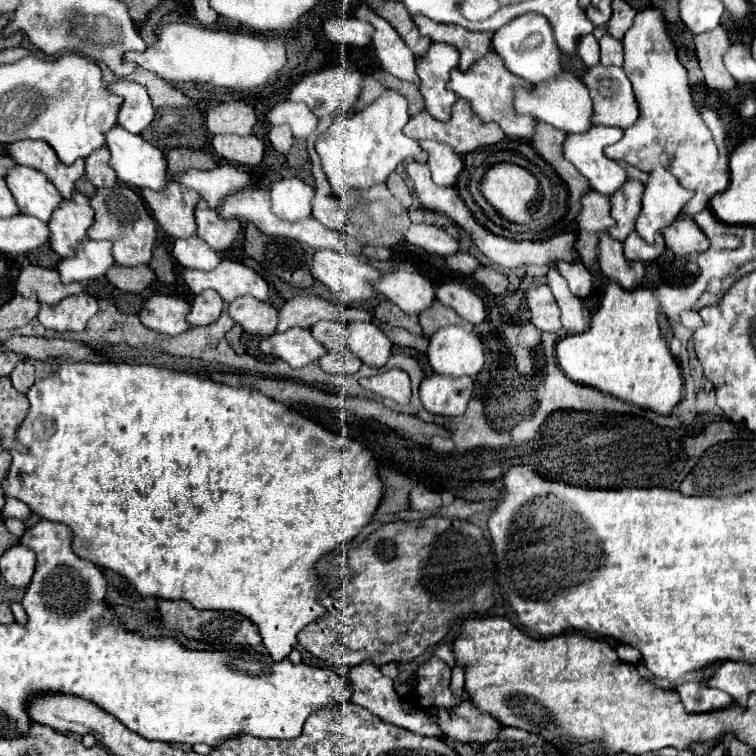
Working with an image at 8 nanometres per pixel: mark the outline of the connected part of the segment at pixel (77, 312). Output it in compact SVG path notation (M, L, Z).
M90 294L68 296L56 306L42 304L38 320L42 326L52 330L74 330L80 332L86 328L86 322L98 312L98 302Z

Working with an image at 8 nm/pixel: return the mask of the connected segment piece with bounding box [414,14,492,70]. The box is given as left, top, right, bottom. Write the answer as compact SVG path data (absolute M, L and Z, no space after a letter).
M422 14L414 16L422 36L428 36L432 42L448 42L460 52L460 70L468 70L476 58L482 58L492 48L492 32L470 32L456 24L440 24Z

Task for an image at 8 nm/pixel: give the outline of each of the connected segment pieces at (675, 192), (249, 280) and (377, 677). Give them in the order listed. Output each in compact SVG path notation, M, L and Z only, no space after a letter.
M654 168L644 184L642 210L636 218L636 232L640 238L652 244L656 232L670 226L692 196L694 192L682 188L668 170Z
M222 260L212 272L200 270L182 270L182 280L192 290L192 294L200 294L202 290L216 290L224 302L232 302L238 296L254 296L258 300L268 300L268 284L262 276L258 276L252 268L234 262Z
M364 660L364 662L356 664L350 670L350 680L352 680L352 686L354 686L354 694L352 694L352 702L354 704L360 704L360 706L368 708L372 714L380 716L382 720L386 720L390 724L396 724L396 726L402 726L402 728L408 728L408 730L412 730L416 734L442 736L442 728L426 712L422 712L422 714L408 714L406 712L402 698L394 690L394 682L388 676L384 676L372 662Z

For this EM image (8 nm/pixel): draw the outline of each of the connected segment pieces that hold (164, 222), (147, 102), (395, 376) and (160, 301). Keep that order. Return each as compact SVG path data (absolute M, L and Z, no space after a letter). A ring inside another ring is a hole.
M170 180L160 192L142 188L140 194L166 234L174 238L188 238L196 234L194 206L200 200L200 194L176 184L174 180Z
M118 80L106 86L112 94L122 98L122 106L118 112L118 122L132 134L140 134L154 118L154 108L148 92L128 80Z
M400 368L386 370L386 372L370 376L370 378L360 378L360 384L374 394L382 394L384 398L392 398L396 404L410 402L410 394L412 394L410 392L410 378Z
M152 294L144 300L144 308L138 316L146 328L152 328L168 336L178 336L190 328L190 324L186 322L188 312L190 306L182 298Z

